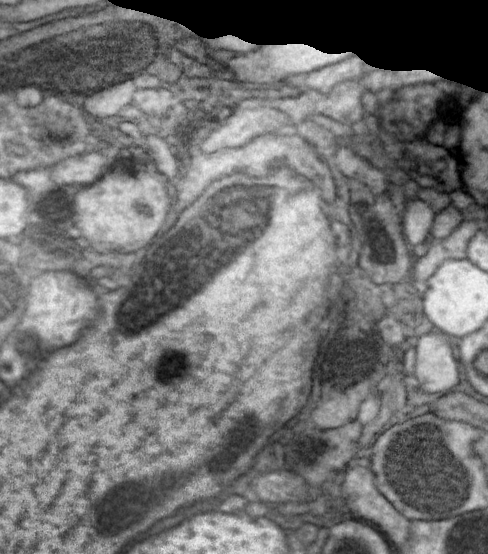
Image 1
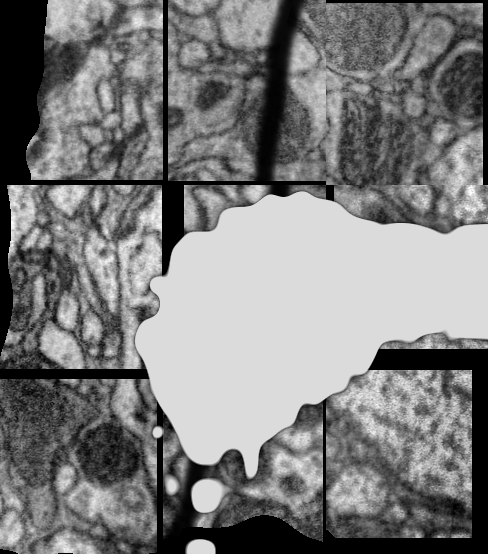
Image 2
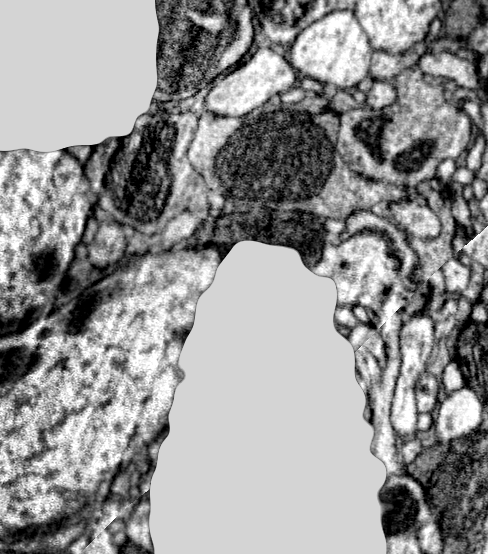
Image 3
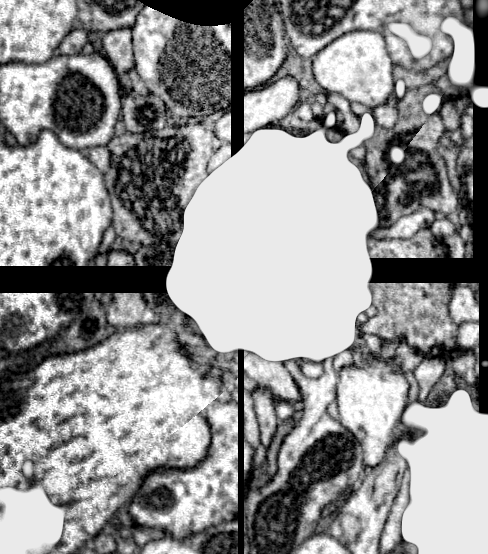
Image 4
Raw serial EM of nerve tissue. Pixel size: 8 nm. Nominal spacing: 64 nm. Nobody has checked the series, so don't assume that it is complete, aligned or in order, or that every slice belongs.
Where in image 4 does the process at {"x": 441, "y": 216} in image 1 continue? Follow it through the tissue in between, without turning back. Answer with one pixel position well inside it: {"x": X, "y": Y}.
{"x": 386, "y": 117}

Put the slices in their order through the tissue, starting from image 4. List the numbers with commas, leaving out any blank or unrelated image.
4, 3, 2, 1

